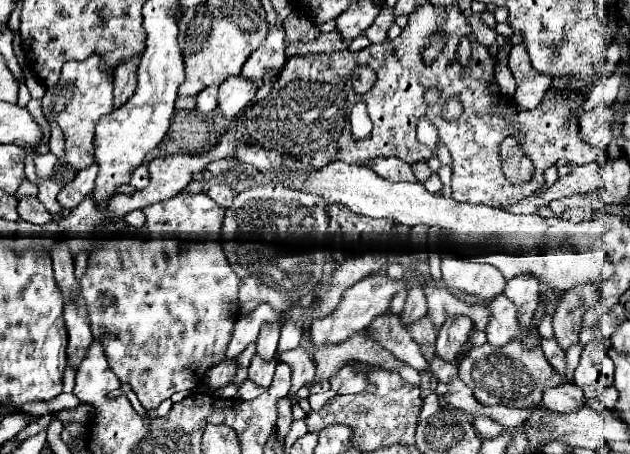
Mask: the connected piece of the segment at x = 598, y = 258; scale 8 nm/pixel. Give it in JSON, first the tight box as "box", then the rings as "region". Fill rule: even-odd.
{"box":[481,249,613,291],"region":[[[603,249],[597,251],[583,251],[583,253],[539,253],[539,255],[505,255],[505,253],[493,253],[481,257],[481,261],[497,267],[505,279],[515,277],[519,273],[533,273],[541,281],[549,283],[551,287],[559,287],[561,291],[571,289],[581,283],[589,283],[589,275],[593,275],[593,281],[605,281],[609,275],[613,275],[613,265],[607,261],[607,253]]]}

